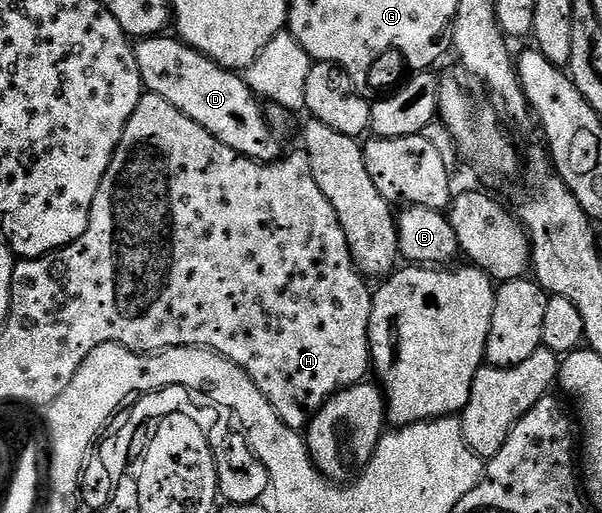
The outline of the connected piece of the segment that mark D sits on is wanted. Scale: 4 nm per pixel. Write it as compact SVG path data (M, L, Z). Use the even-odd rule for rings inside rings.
M143 37L134 44L137 69L150 94L165 97L169 105L213 133L221 145L229 145L229 149L245 157L273 163L284 154L280 136L267 123L264 104L251 92L242 74L214 63L178 37L163 38L167 37Z

